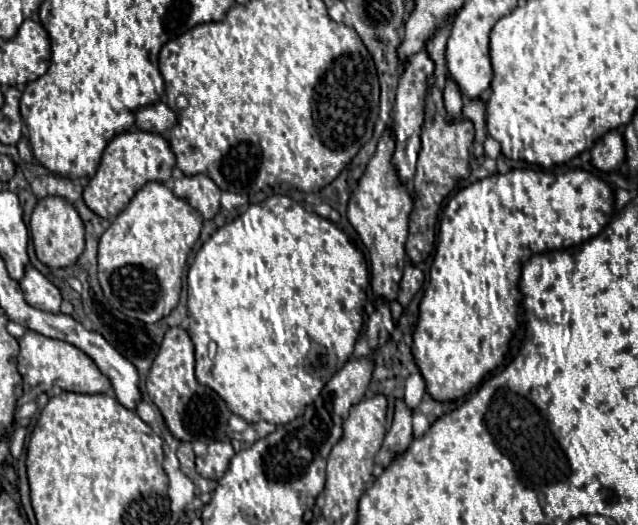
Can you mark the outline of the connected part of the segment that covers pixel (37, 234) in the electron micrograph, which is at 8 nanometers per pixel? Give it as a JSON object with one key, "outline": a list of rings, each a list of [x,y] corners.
{"outline":[[[59,196],[41,198],[31,216],[31,240],[39,262],[49,268],[67,268],[77,262],[85,248],[85,226],[71,202]]]}

